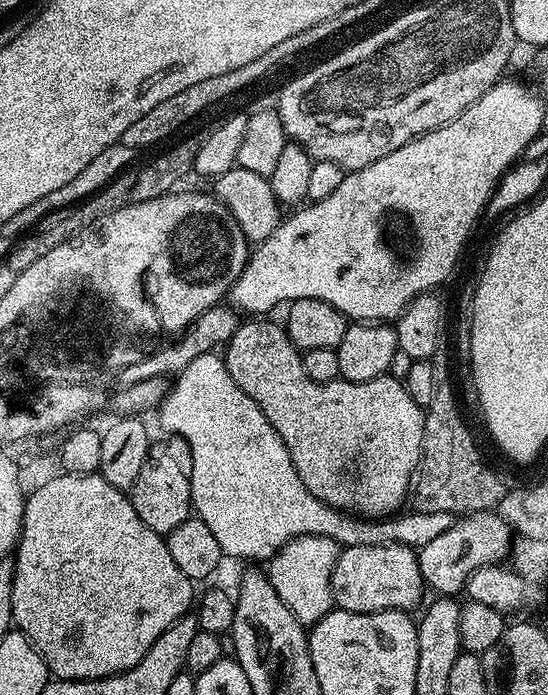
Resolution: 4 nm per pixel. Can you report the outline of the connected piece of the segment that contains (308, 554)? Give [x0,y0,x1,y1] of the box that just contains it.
[266,536,341,624]

